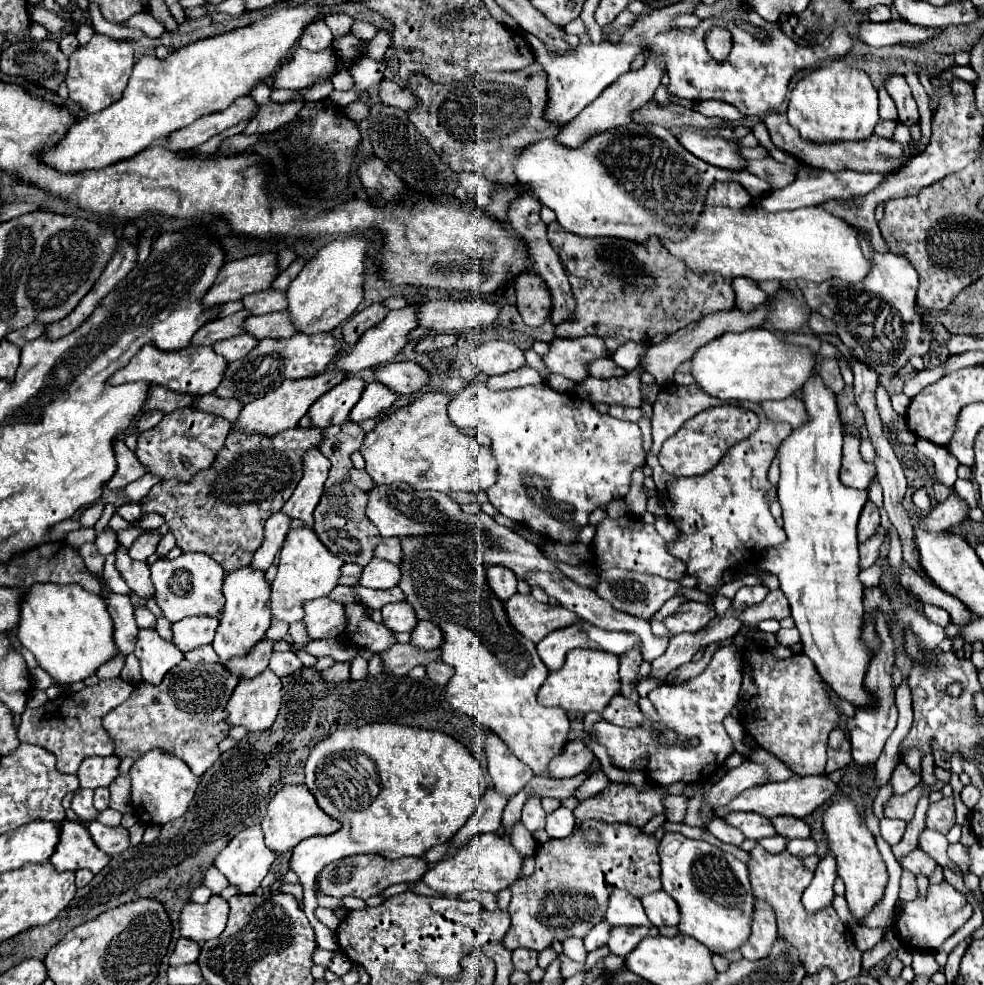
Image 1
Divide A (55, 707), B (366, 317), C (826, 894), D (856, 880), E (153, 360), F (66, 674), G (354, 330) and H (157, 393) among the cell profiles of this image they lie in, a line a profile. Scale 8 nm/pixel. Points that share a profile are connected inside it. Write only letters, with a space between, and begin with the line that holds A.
A
B G
C
D
E
F
H

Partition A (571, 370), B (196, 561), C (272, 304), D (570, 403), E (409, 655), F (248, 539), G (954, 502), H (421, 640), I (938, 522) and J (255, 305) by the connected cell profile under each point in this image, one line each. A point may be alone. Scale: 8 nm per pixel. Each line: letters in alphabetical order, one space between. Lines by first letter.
A
B
C J
D
E
F
G I
H

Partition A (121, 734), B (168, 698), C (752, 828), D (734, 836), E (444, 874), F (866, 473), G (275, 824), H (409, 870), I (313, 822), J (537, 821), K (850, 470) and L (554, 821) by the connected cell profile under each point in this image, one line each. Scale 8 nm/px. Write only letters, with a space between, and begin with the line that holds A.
A B
C
D
E
F K
G I
H
J
L

